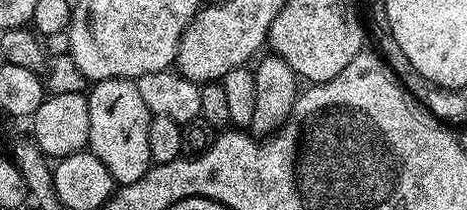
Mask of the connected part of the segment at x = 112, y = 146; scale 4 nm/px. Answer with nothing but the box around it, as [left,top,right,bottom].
[88,78,152,186]

